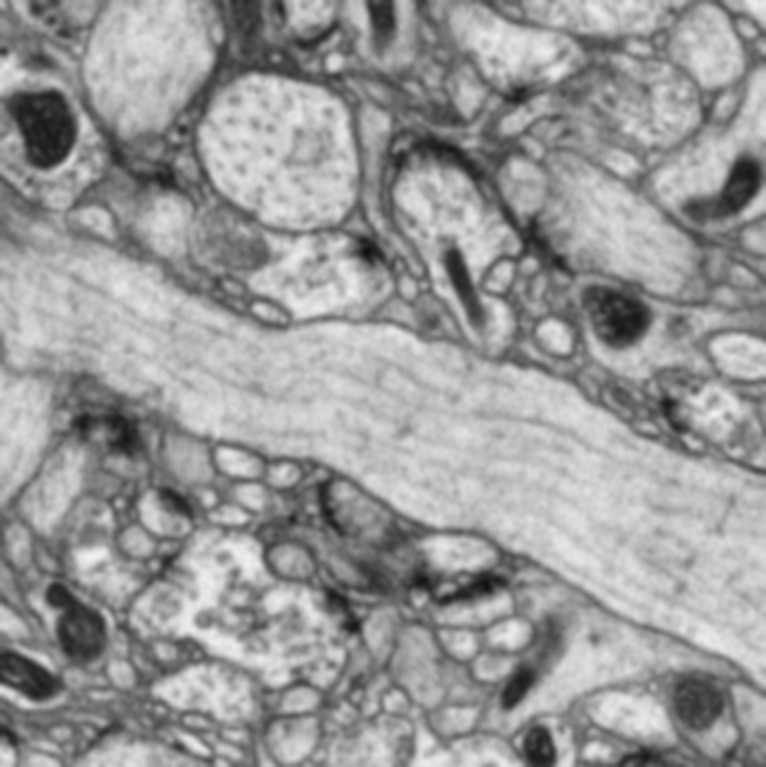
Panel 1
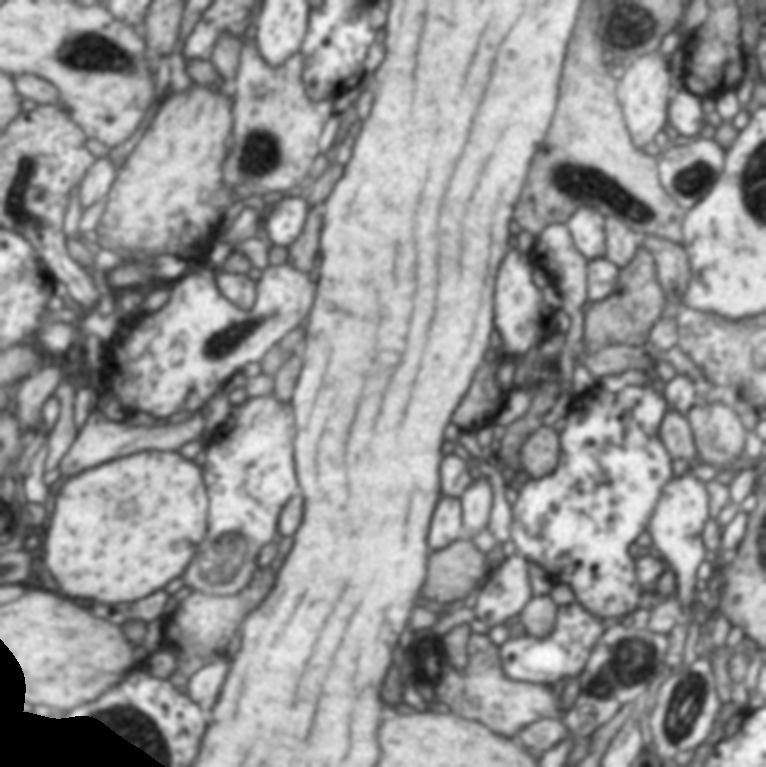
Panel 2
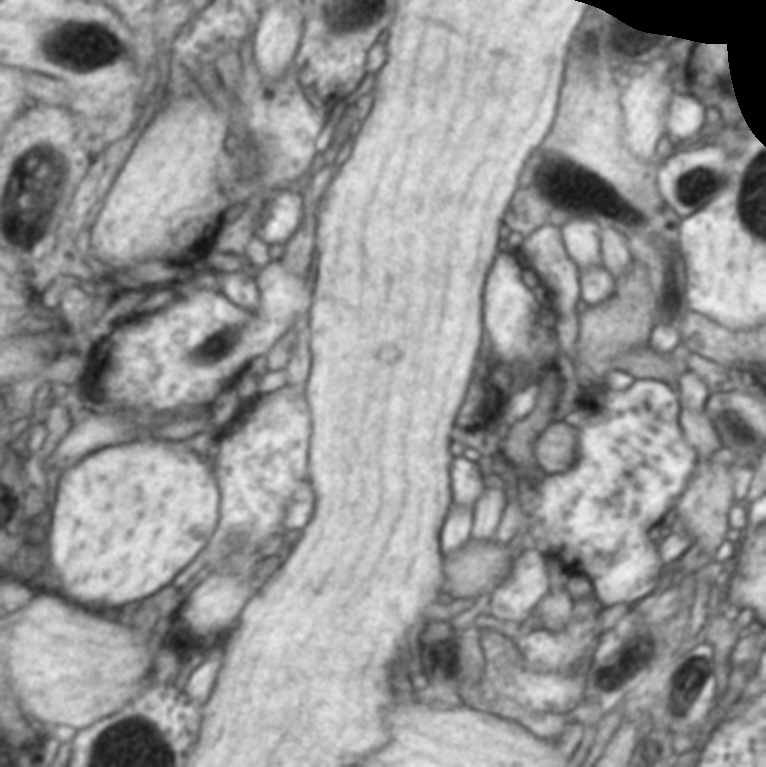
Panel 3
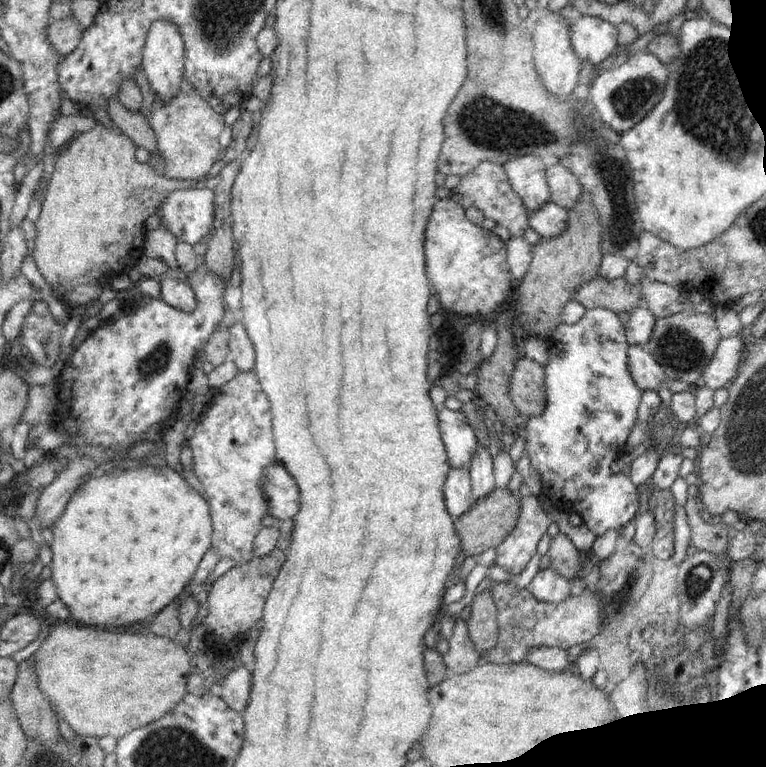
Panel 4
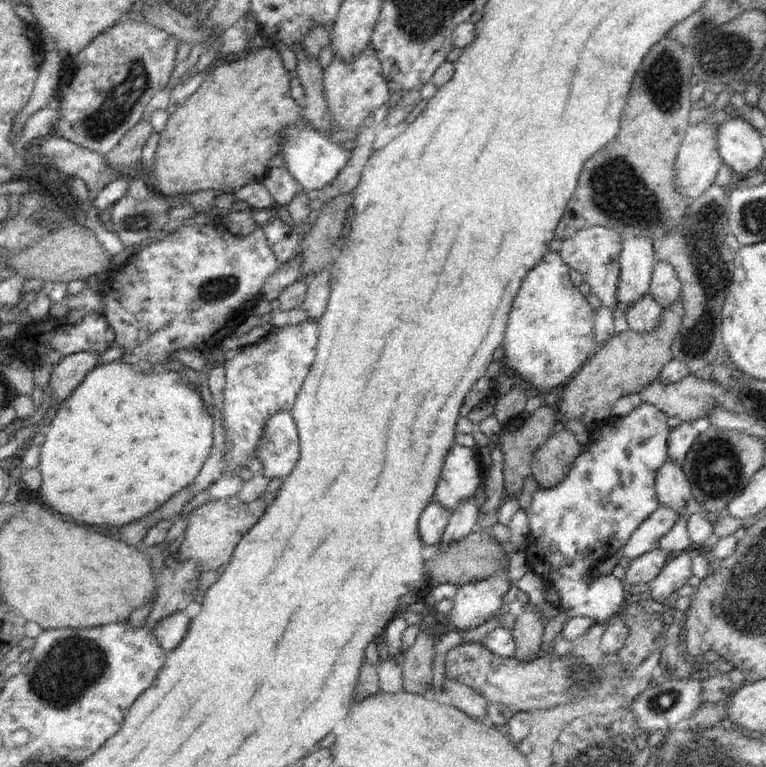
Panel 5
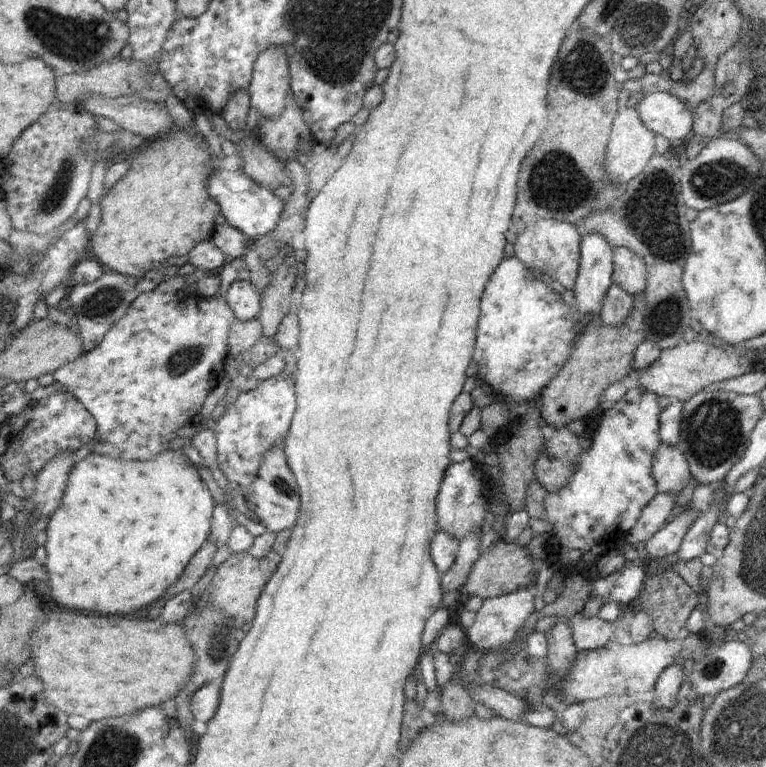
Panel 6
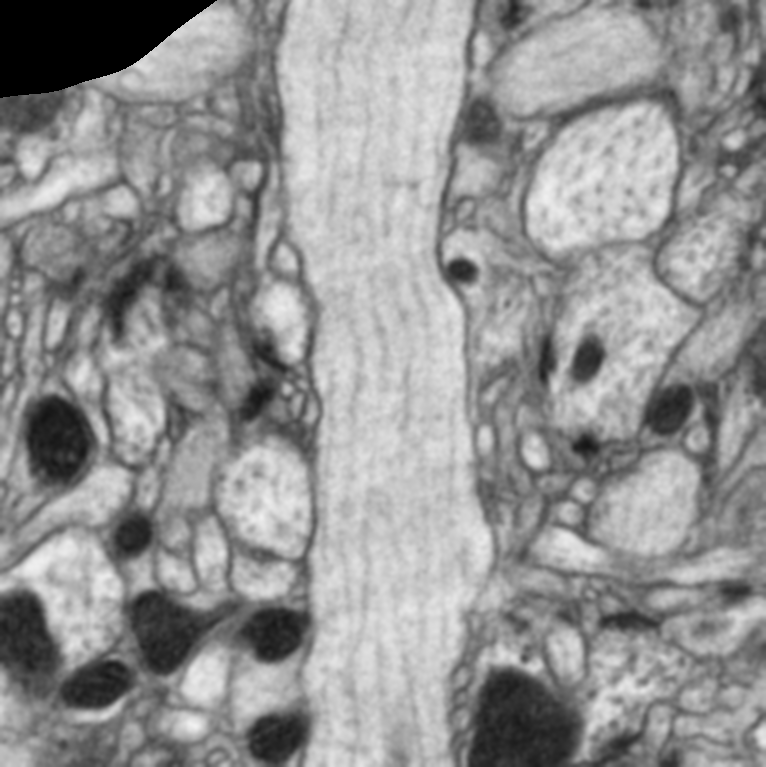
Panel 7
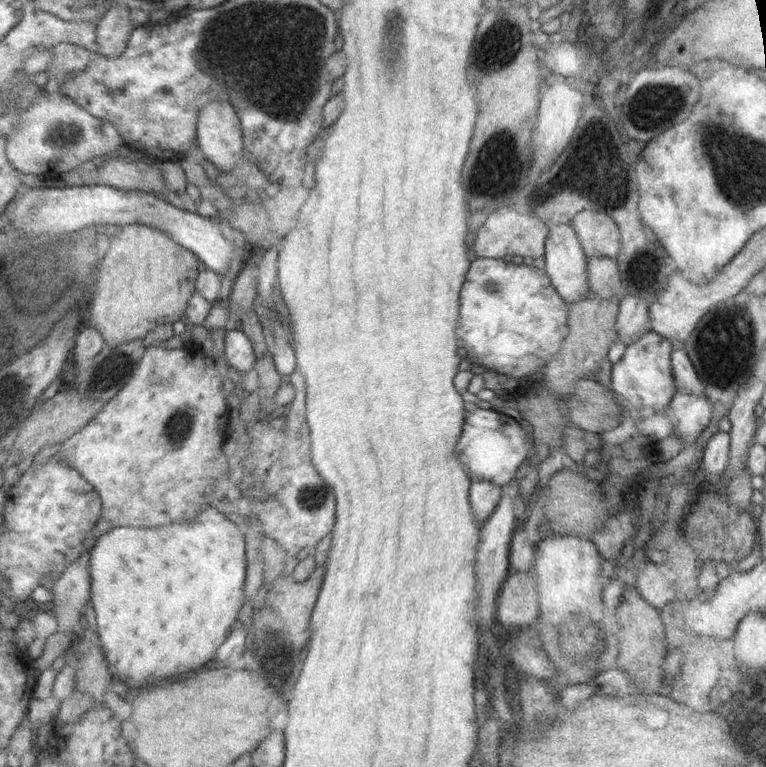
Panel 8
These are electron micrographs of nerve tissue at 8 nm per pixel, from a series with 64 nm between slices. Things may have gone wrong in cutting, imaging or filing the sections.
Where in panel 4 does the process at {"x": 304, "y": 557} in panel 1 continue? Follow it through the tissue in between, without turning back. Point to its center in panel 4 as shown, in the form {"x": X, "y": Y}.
{"x": 529, "y": 390}

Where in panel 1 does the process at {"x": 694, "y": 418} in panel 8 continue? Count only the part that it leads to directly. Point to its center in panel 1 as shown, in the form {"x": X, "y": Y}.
{"x": 301, "y": 699}

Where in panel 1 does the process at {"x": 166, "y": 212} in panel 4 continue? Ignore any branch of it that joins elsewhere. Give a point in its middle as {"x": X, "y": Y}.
{"x": 555, "y": 339}

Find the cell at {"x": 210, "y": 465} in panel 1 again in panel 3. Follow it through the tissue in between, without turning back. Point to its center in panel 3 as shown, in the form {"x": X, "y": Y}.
{"x": 483, "y": 567}

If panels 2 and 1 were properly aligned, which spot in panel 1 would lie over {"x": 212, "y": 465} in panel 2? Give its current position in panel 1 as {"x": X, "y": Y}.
{"x": 336, "y": 238}

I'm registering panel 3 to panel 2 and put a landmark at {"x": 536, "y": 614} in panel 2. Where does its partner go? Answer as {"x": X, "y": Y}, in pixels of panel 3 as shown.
{"x": 550, "y": 606}

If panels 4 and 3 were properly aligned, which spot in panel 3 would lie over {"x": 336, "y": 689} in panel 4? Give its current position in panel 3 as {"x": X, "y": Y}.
{"x": 291, "y": 690}

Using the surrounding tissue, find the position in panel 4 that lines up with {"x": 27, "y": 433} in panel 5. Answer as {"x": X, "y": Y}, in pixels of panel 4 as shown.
{"x": 32, "y": 576}

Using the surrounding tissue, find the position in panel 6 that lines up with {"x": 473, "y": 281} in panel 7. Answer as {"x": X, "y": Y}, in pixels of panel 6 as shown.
{"x": 273, "y": 470}

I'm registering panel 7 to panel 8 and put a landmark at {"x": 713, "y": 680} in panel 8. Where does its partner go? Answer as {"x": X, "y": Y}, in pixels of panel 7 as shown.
{"x": 78, "y": 118}

